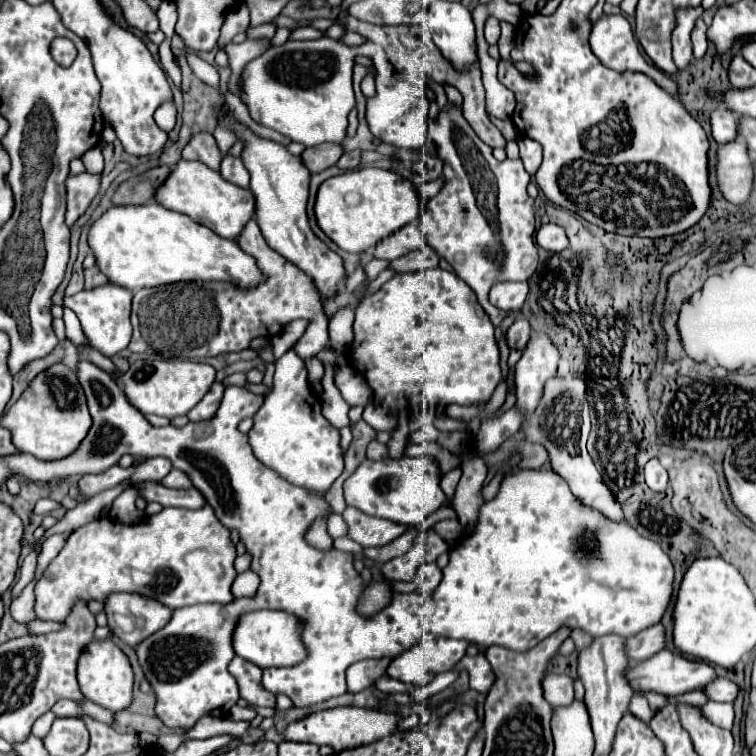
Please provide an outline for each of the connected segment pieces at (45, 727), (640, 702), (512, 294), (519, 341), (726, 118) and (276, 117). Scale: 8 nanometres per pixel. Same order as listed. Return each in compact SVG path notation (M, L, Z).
M49 711L49 713L45 713L45 715L41 715L35 723L33 723L33 729L31 729L31 733L35 735L35 737L39 737L39 739L45 739L47 737L47 733L49 733L49 729L51 729L51 723L55 721L55 715Z
M633 695L631 705L629 705L629 711L631 711L633 715L637 715L637 717L639 717L641 721L645 721L645 723L649 723L649 721L651 721L651 715L653 715L653 711L649 709L645 697L641 697L641 695Z
M499 283L491 289L491 303L495 307L511 311L511 309L521 309L527 297L527 283Z
M515 319L515 323L507 329L507 345L509 349L523 351L531 339L531 325L527 319Z
M717 107L711 113L711 129L713 129L713 139L721 145L731 143L739 135L739 115L729 111L727 107Z
M321 37L315 41L293 41L285 45L267 49L261 57L249 61L241 73L241 101L247 105L249 115L255 123L275 129L291 141L303 143L305 147L315 147L319 143L341 143L345 139L347 115L355 107L355 95L351 85L355 55L361 55L359 47L347 47L331 37Z

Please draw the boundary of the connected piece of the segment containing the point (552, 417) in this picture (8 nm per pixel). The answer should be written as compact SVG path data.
M549 379L543 393L543 403L539 403L537 411L531 415L531 419L525 423L527 439L537 441L547 447L549 459L553 463L553 471L559 473L573 495L587 507L597 509L601 515L615 523L623 523L625 515L621 505L617 503L615 495L609 491L609 487L603 483L601 473L597 471L593 459L589 457L585 443L591 429L589 421L589 399L587 399L587 385L583 379Z

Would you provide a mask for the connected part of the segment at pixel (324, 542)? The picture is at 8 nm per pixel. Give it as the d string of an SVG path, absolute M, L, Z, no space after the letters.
M319 519L317 523L313 523L313 527L307 531L307 541L317 549L329 549L333 545L333 541L327 533L325 519Z

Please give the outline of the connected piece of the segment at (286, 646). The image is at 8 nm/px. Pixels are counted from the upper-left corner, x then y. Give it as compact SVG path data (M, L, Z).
M251 611L239 619L239 627L235 629L235 653L261 669L265 667L293 667L299 665L303 659L307 659L307 647L301 639L303 633L303 623L299 617L289 615L285 611Z

